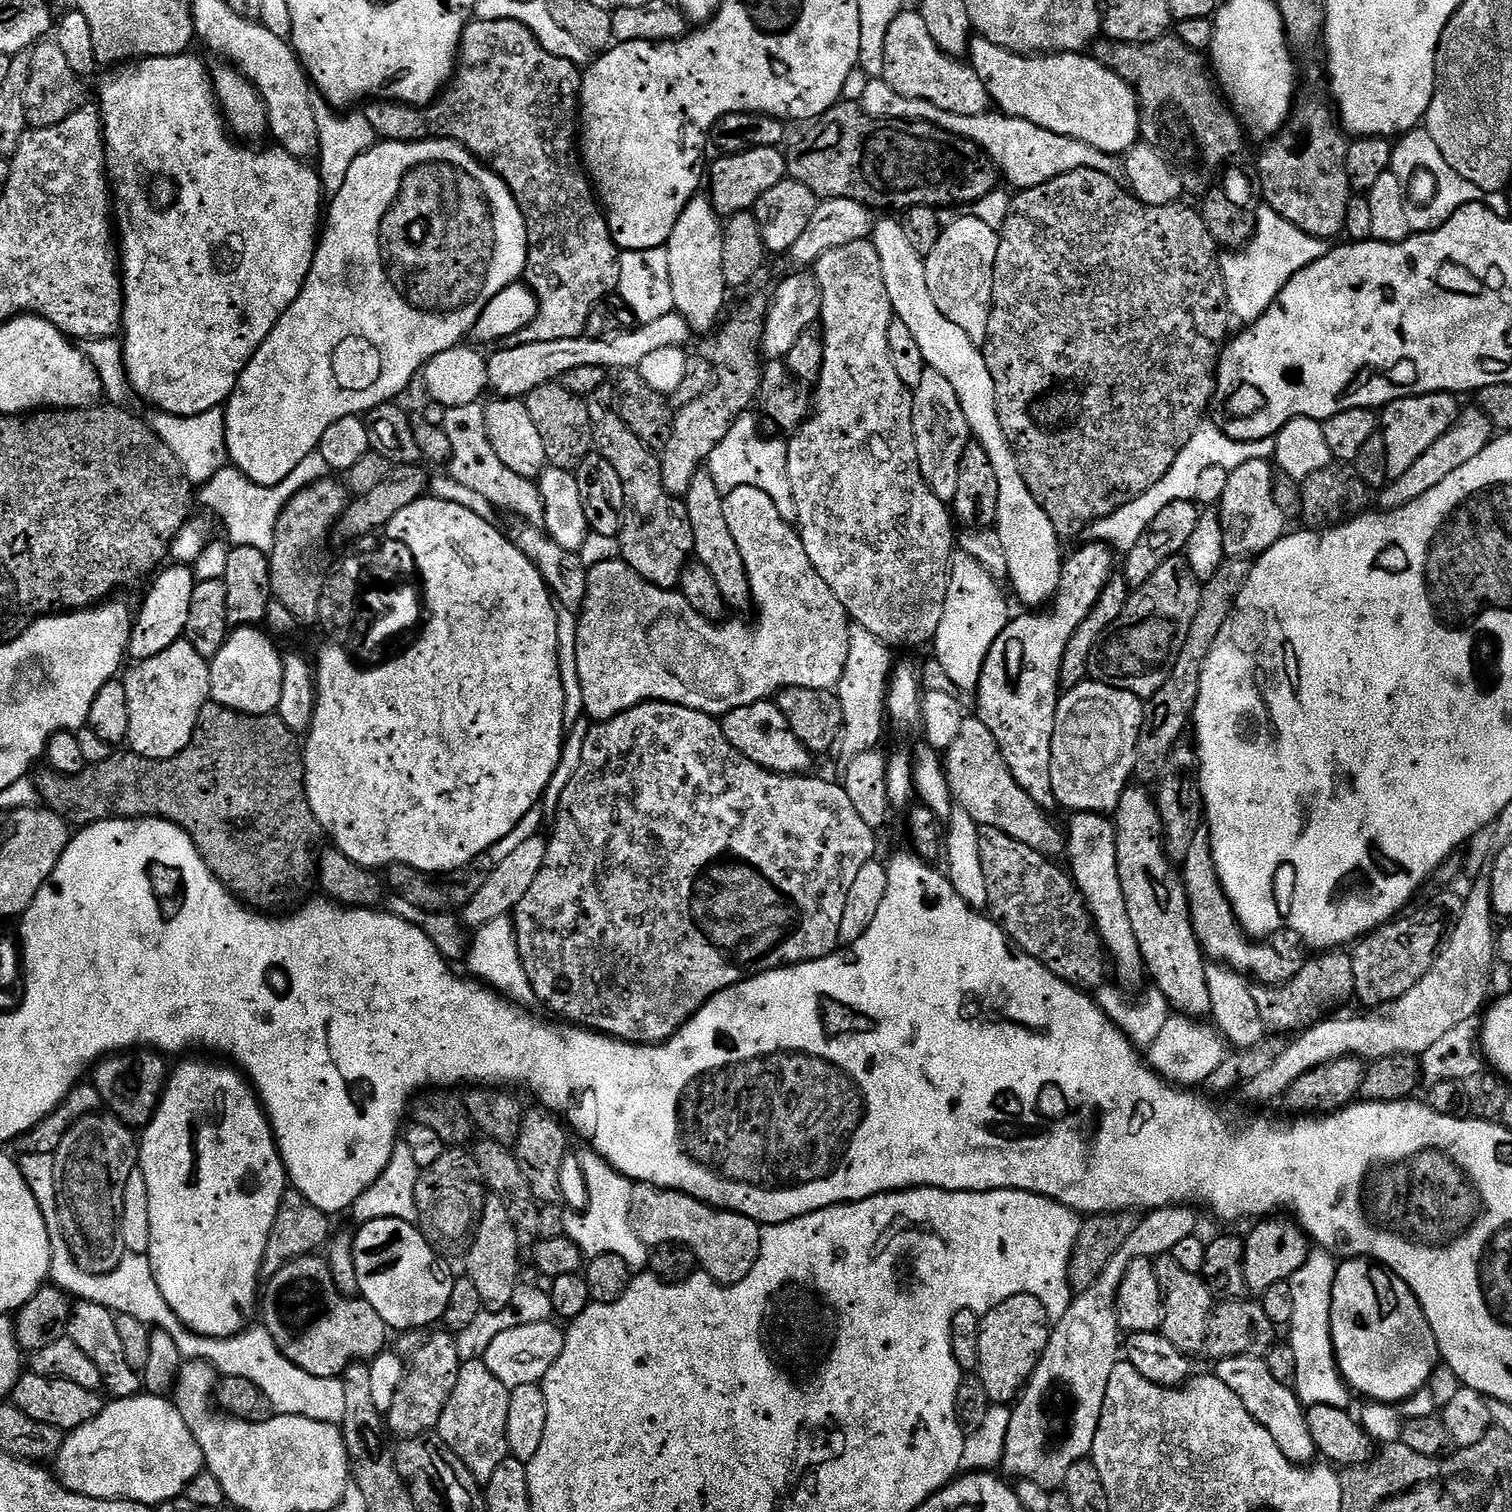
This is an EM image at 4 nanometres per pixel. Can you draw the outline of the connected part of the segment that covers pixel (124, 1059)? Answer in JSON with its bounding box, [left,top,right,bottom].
[90,1054,166,1130]

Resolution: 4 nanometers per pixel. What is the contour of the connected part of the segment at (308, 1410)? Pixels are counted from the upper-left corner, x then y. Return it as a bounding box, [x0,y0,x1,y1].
[175,1334,340,1423]

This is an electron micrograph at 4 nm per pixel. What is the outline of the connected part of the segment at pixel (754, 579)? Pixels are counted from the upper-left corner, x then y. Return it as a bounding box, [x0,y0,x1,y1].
[577,508,844,722]

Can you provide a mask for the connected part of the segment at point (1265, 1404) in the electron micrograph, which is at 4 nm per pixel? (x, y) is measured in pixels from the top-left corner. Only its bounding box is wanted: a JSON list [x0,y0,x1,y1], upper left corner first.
[1214,1356,1317,1465]

